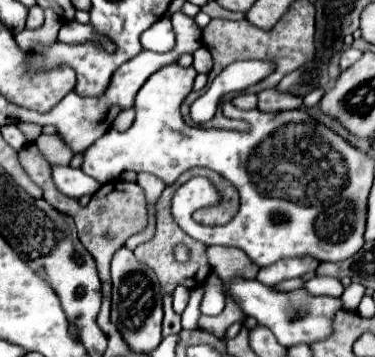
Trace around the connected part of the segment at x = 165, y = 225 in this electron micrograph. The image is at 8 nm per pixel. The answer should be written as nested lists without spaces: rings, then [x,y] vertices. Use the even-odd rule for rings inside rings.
[[[175,181],[171,187],[167,187],[163,191],[163,195],[159,197],[157,201],[157,233],[153,237],[153,241],[145,243],[145,245],[139,245],[134,250],[136,258],[143,263],[143,265],[149,265],[157,279],[159,279],[159,285],[161,285],[161,291],[163,294],[172,294],[177,285],[183,285],[187,289],[195,289],[195,287],[203,287],[205,281],[195,281],[195,277],[209,277],[211,273],[211,265],[209,265],[209,259],[207,259],[207,245],[205,243],[199,243],[197,239],[189,237],[175,221],[173,221],[173,215],[171,215],[171,193],[175,193],[177,189],[181,187],[179,181]],[[177,245],[185,245],[189,249],[189,261],[187,263],[179,263],[175,259],[175,247]],[[185,281],[195,281],[195,283],[185,283]]]

